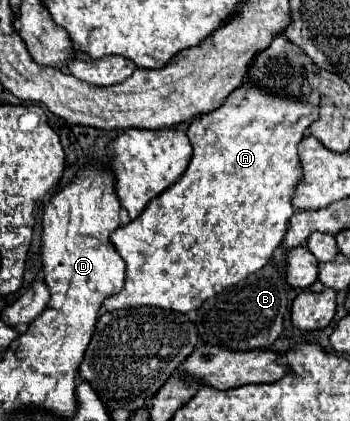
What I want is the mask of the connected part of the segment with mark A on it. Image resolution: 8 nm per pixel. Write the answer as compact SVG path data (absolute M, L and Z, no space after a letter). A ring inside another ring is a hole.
M243 84L233 90L217 110L197 116L191 122L187 136L193 146L193 158L185 174L163 194L153 198L141 216L111 234L111 244L125 260L127 272L123 290L105 298L103 310L151 306L187 314L221 290L243 282L271 260L293 216L291 196L297 180L301 180L297 144L309 124L317 120L319 94L305 86L305 96L305 100L277 98L265 94L261 88Z

